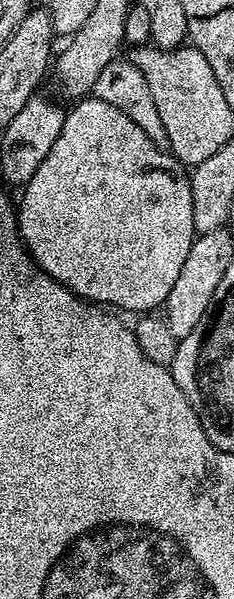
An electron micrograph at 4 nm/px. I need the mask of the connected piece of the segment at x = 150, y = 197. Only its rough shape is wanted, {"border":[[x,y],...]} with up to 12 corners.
{"border":[[86,96],[23,187],[21,240],[77,297],[164,307],[189,178],[109,146]]}

